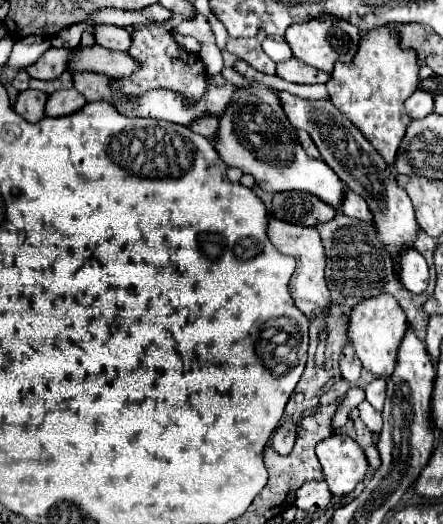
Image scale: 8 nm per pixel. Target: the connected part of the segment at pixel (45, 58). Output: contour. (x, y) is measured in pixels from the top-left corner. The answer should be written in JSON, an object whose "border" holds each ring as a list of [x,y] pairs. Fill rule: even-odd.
{"border":[[[51,47],[35,63],[27,65],[25,71],[35,79],[55,79],[69,67],[73,55],[75,51],[69,47]]]}

